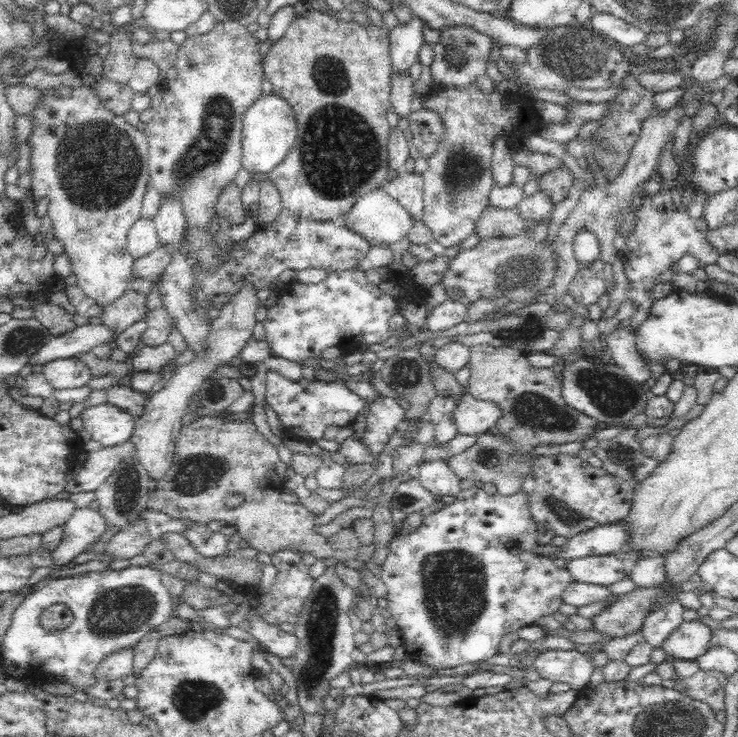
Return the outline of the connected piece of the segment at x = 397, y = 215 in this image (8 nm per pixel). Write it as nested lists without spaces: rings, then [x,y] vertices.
[[[383,188],[360,196],[347,216],[347,227],[369,239],[375,238],[389,244],[406,238],[418,222]]]

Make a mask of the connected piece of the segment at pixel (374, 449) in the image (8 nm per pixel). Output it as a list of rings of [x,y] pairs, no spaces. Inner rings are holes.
[[[377,393],[368,414],[368,428],[363,440],[372,454],[382,452],[396,425],[405,419],[405,409],[398,397]]]

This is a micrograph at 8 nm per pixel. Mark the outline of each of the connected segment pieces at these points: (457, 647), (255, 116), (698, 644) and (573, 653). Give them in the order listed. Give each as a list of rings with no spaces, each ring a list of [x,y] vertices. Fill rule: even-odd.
[[[473,486],[467,490],[461,490],[457,499],[452,504],[447,504],[441,510],[426,515],[422,523],[412,531],[395,534],[390,542],[390,554],[388,554],[382,568],[381,580],[387,586],[388,607],[387,610],[399,625],[402,643],[406,649],[407,658],[416,662],[423,662],[437,670],[461,666],[467,663],[484,662],[497,654],[501,639],[508,632],[516,632],[522,627],[534,625],[534,620],[540,616],[552,615],[558,611],[564,599],[562,594],[570,588],[570,584],[577,582],[574,575],[568,569],[568,561],[552,553],[538,554],[534,548],[550,544],[556,533],[540,521],[532,517],[530,513],[530,493],[526,491],[515,492],[510,496],[502,496],[498,493],[485,492],[482,487]]]
[[[260,96],[243,116],[242,167],[250,172],[270,173],[288,156],[297,140],[297,118],[293,108],[281,96]]]
[[[700,620],[684,622],[664,640],[662,647],[666,655],[684,661],[694,661],[710,650],[713,632]]]
[[[546,650],[533,664],[542,678],[554,683],[572,685],[574,690],[583,690],[595,671],[593,658],[584,650]]]

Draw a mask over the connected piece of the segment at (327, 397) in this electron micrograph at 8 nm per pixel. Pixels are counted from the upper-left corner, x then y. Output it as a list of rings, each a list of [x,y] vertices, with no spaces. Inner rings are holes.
[[[271,369],[264,376],[263,385],[267,387],[265,400],[276,411],[284,428],[288,428],[300,440],[310,442],[322,438],[330,426],[348,427],[364,410],[364,399],[350,391],[344,381],[320,381],[315,378],[292,382]]]

